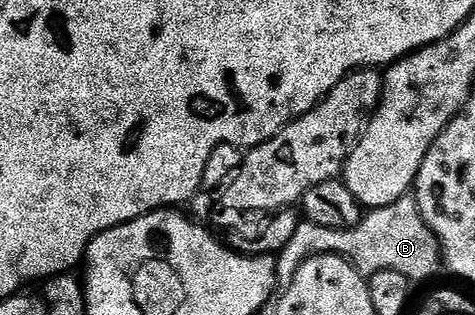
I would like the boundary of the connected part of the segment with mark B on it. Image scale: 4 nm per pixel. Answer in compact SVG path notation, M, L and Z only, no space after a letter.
M411 196L398 198L388 206L368 209L363 219L348 230L321 228L321 224L300 220L297 232L293 232L289 244L285 244L285 248L277 255L279 286L288 286L293 276L297 276L297 268L301 268L305 260L318 254L340 254L364 276L386 270L401 272L401 276L405 276L413 284L427 282L441 270L439 242L429 224L425 224L415 199Z

